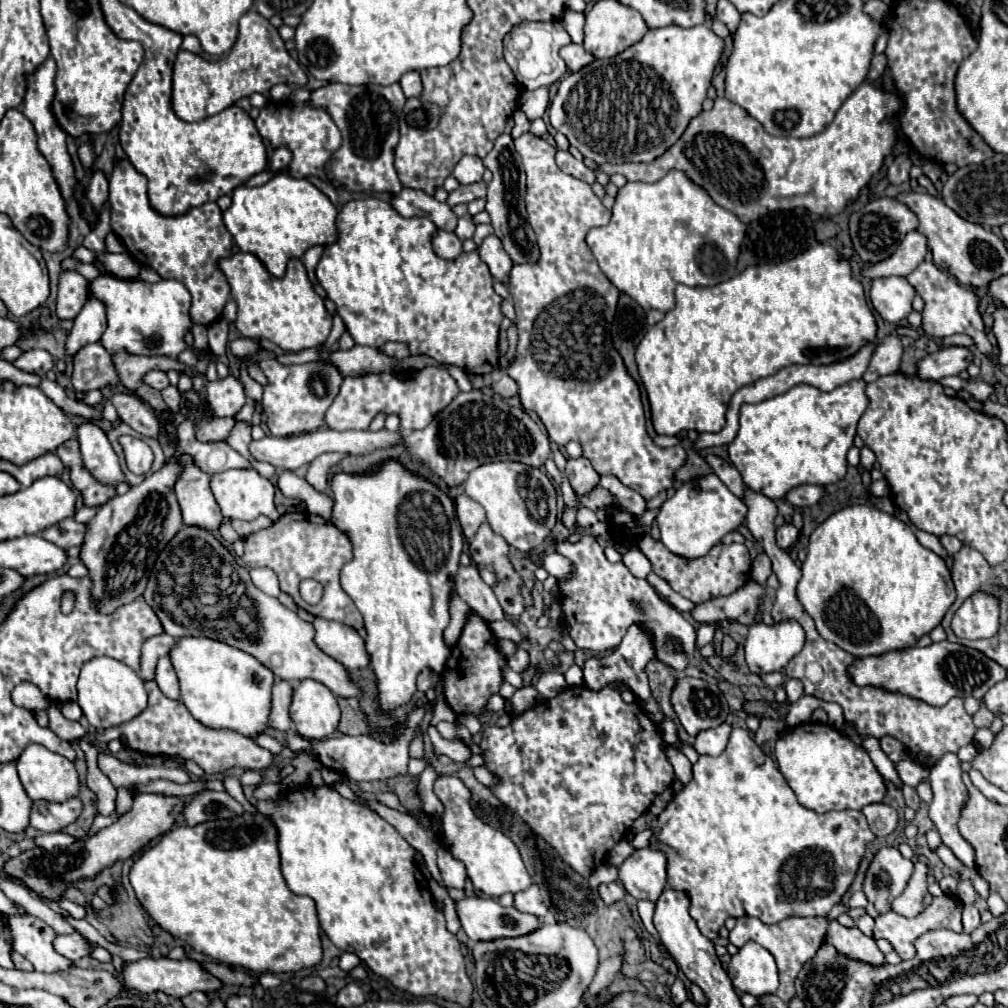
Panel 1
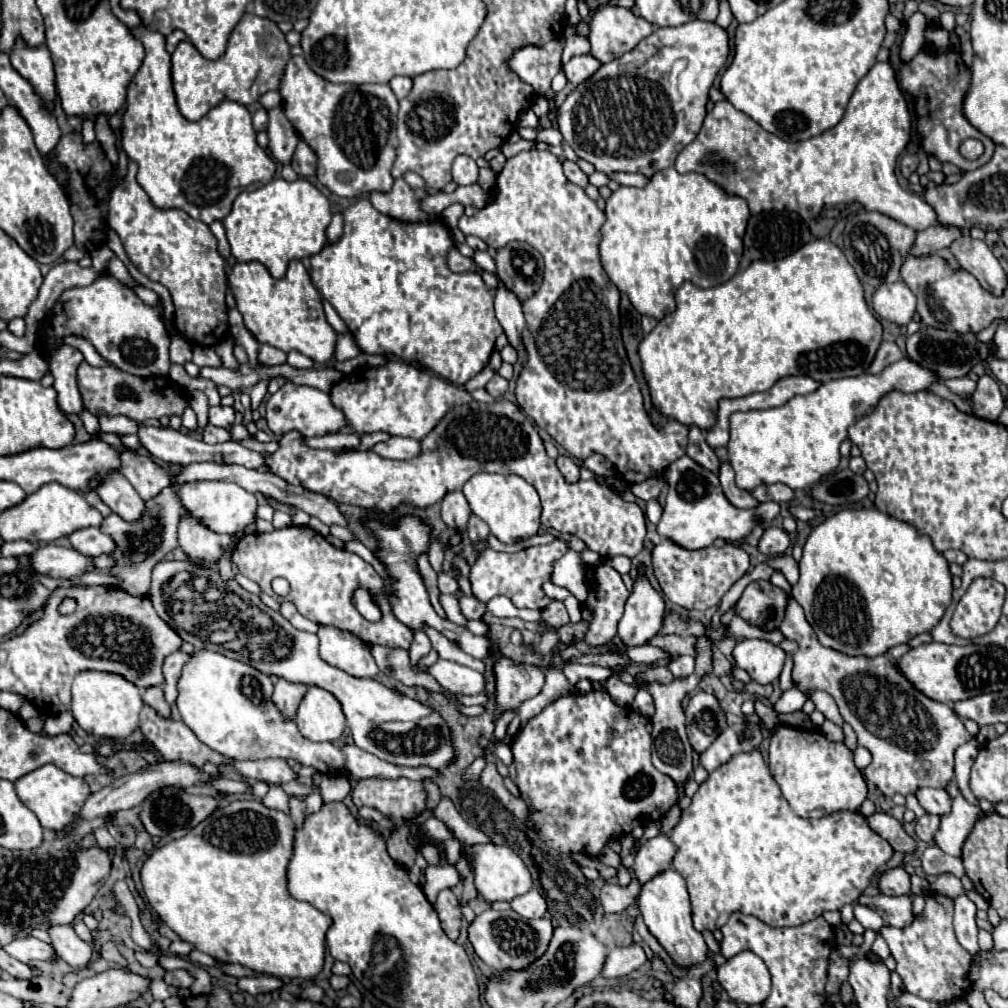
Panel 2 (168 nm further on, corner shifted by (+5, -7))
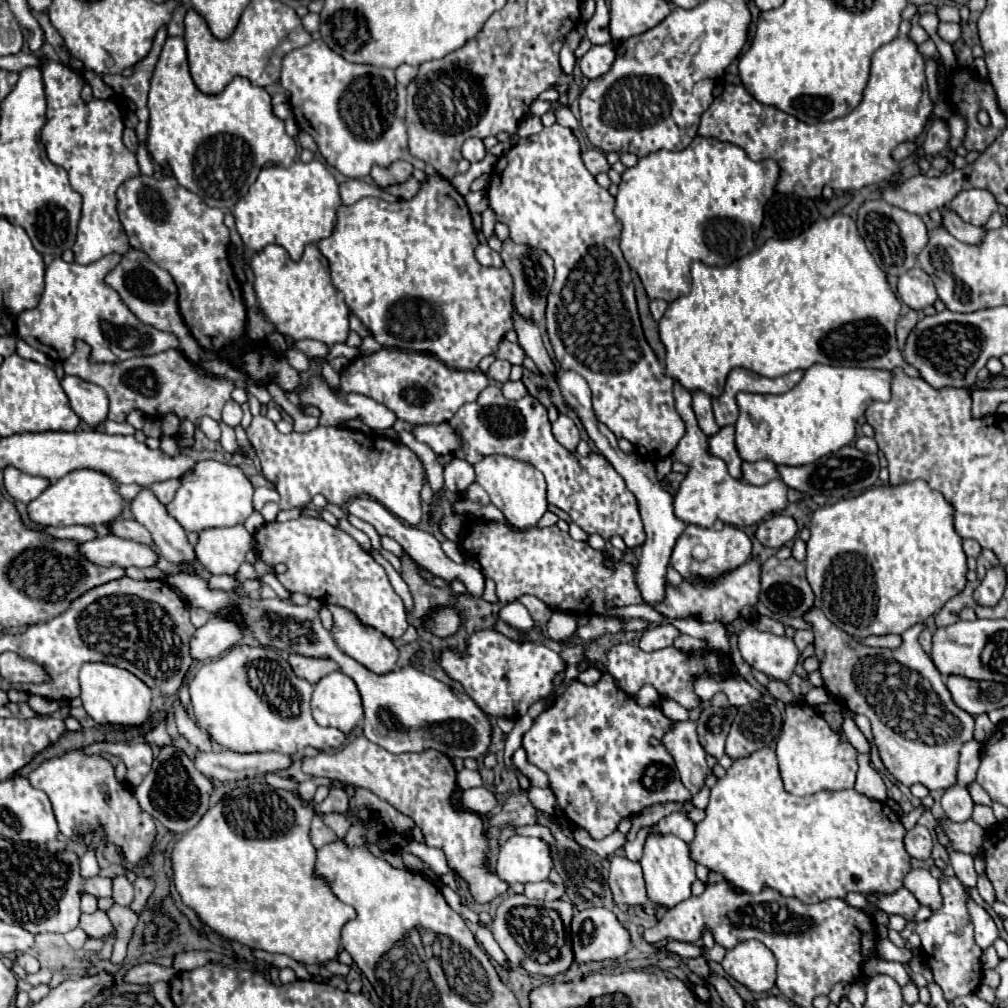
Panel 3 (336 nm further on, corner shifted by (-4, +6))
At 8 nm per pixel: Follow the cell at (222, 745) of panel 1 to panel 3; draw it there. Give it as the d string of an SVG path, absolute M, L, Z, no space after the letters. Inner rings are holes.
M356 736L348 742L348 746L334 754L320 752L314 758L304 758L302 770L314 776L336 778L342 784L368 788L378 798L390 802L398 812L412 818L422 830L426 846L440 848L446 854L450 870L466 880L474 900L494 900L496 896L508 892L508 884L488 868L490 850L480 814L462 810L452 800L456 792L456 768L444 754L436 750L390 754L366 736Z

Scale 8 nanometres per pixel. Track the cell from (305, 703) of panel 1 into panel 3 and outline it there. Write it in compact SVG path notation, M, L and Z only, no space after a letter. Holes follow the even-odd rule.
M344 672L324 676L312 694L312 716L322 726L334 726L348 734L364 718L358 688Z

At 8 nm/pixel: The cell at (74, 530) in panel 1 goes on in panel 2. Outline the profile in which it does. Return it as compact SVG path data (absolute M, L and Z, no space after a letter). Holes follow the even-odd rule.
M87 527L87 529L77 529L73 533L67 535L73 549L95 557L95 555L103 555L103 553L111 553L115 549L115 543L111 537L107 537L105 533L101 533L97 527Z

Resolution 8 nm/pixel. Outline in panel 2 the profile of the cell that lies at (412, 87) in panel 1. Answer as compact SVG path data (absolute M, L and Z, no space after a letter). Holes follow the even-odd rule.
M393 77L393 79L389 81L389 85L391 85L393 93L397 95L397 99L407 97L409 91L411 91L411 79L409 79L409 77Z

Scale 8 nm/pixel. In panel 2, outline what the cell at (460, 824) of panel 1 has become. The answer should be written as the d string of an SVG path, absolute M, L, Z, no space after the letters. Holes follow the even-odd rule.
M479 843L479 845L463 845L461 855L467 859L467 863L473 869L473 877L475 877L475 887L479 891L479 895L489 901L511 901L523 893L527 893L533 885L533 879L529 875L529 871L525 869L525 863L521 861L521 857L503 845L495 845L495 843Z

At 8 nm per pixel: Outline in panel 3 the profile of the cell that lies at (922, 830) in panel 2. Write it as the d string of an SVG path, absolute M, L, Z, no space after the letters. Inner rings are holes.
M968 820L968 822L940 822L948 838L952 840L952 848L958 852L968 852L968 854L980 854L980 840L984 840L984 830Z

